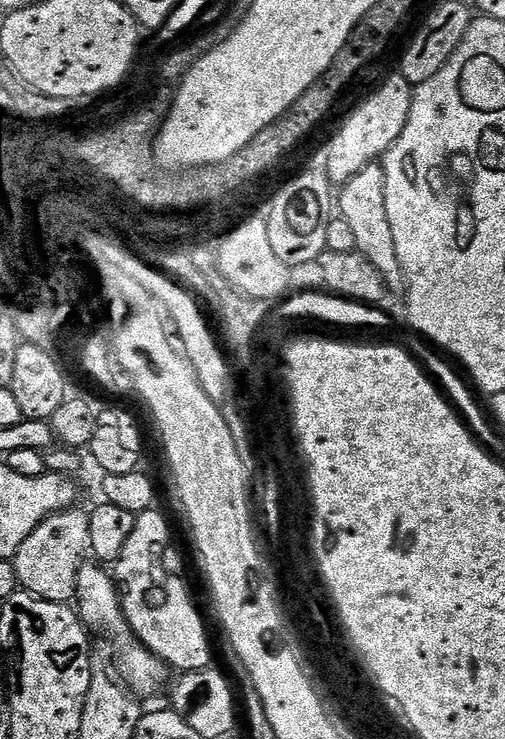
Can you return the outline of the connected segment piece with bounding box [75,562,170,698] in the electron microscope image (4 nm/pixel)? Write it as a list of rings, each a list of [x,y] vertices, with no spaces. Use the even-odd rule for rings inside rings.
[[[85,563],[81,567],[76,579],[75,603],[78,605],[78,615],[84,621],[85,628],[91,630],[95,635],[97,632],[98,635],[105,636],[112,644],[124,644],[116,652],[116,668],[120,671],[118,676],[124,687],[137,698],[156,696],[163,690],[164,683],[166,683],[165,688],[169,683],[170,669],[149,648],[145,648],[139,642],[133,642],[132,629],[128,627],[128,622],[124,618],[121,589],[109,573],[108,576],[104,573],[107,571],[99,563],[91,563]]]

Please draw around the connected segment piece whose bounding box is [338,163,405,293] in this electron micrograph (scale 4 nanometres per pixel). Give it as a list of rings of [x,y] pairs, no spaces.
[[[379,163],[367,164],[354,178],[343,184],[338,192],[338,216],[350,226],[354,234],[356,251],[361,252],[382,274],[384,287],[389,293],[405,291],[402,262],[398,262],[398,250],[394,246],[394,230],[390,230],[390,214],[386,214],[386,178]]]

